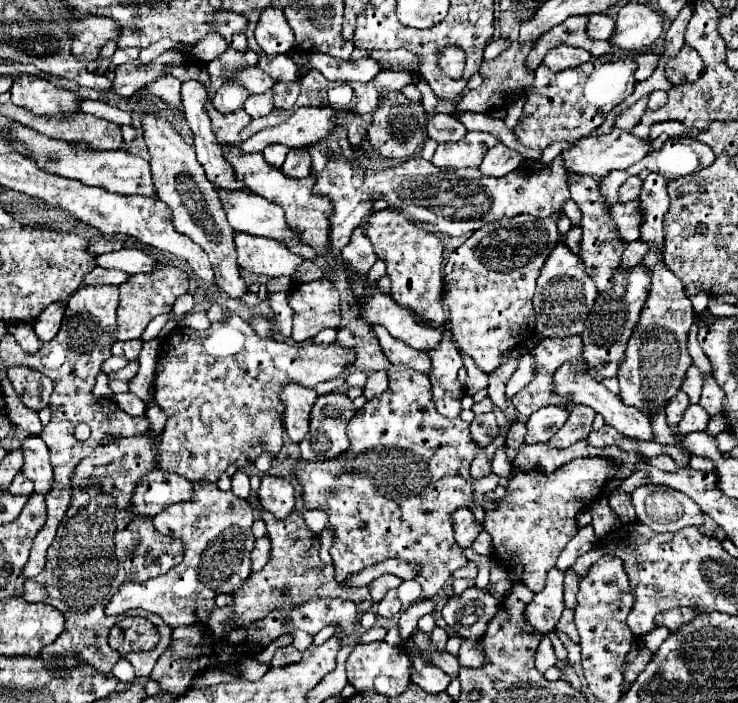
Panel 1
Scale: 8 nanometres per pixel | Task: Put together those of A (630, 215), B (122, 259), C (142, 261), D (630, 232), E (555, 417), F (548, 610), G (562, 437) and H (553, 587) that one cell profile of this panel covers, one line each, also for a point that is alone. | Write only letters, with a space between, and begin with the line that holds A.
A D
B C
E
F H
G

